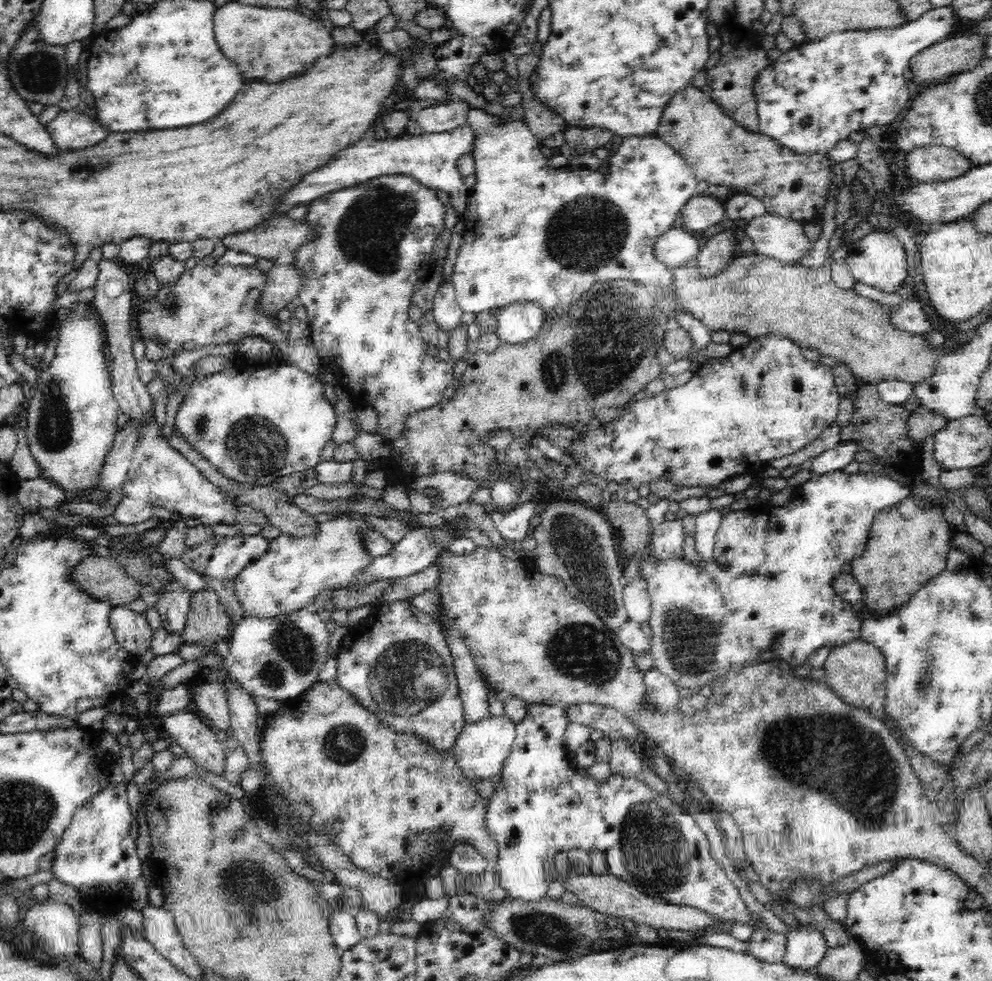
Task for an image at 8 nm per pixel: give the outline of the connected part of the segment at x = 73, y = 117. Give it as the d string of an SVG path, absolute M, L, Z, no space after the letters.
M61 110L57 116L45 126L50 138L54 139L58 149L82 149L98 144L108 138L108 132L100 128L94 119L76 110Z

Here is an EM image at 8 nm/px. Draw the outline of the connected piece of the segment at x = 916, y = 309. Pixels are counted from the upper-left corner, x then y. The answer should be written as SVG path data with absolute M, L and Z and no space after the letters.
M916 300L902 301L900 305L893 305L891 323L894 328L912 335L922 335L933 330L928 314Z

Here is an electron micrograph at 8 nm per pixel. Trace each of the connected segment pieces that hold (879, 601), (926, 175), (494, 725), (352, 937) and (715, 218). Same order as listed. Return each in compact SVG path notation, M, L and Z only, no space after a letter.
M911 494L899 504L875 516L874 522L869 528L868 542L864 552L850 562L851 575L860 584L861 601L866 602L868 608L865 610L871 612L873 618L894 614L915 595L917 590L944 571L951 549L950 528L951 526L942 515L941 506L932 506L928 510L923 510L923 508L918 508L918 504L914 498L911 498Z
M917 145L904 152L908 176L918 182L952 180L972 168L964 155L948 147Z
M489 714L488 718L480 719L478 723L466 723L463 731L453 744L452 754L456 757L456 765L462 770L465 780L497 779L502 772L503 762L511 753L516 736L516 723L510 717Z
M348 907L333 908L330 917L331 935L340 952L352 948L363 939L356 926L356 918L350 914Z
M692 196L685 201L681 208L679 224L684 225L684 230L689 233L693 230L705 230L708 226L722 221L724 206L720 200L708 196Z

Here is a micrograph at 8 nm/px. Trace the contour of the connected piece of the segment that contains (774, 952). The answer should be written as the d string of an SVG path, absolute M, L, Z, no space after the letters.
M771 929L758 930L751 933L748 942L749 953L763 963L779 963L783 961L787 934Z

